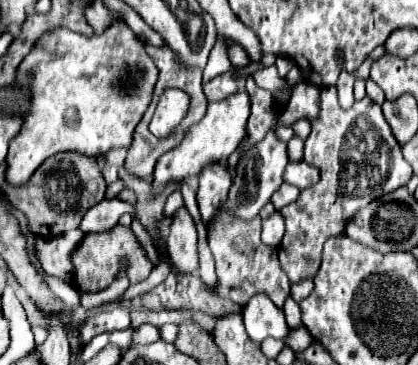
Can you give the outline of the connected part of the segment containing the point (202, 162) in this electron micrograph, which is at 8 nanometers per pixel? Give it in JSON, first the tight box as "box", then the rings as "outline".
{"box":[152,89,250,195],"outline":[[[240,89],[236,95],[230,95],[228,99],[216,101],[208,105],[206,117],[196,123],[196,127],[192,127],[188,131],[188,135],[184,137],[184,141],[166,151],[156,167],[154,167],[154,179],[152,179],[152,191],[154,195],[162,193],[166,189],[168,183],[176,181],[176,179],[188,179],[188,177],[196,177],[202,173],[204,167],[212,165],[212,163],[226,163],[228,155],[232,155],[236,151],[236,147],[240,145],[240,141],[246,135],[246,119],[250,115],[250,101],[248,101],[248,93],[244,89]]]}

